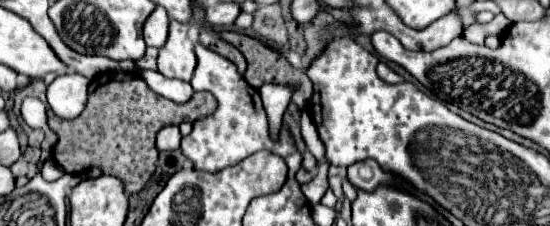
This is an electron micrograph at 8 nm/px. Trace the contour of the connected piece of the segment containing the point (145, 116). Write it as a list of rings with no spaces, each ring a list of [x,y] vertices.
[[[106,72],[90,82],[90,96],[86,110],[74,120],[62,120],[48,110],[52,118],[52,130],[58,136],[54,144],[54,160],[68,174],[82,174],[94,166],[100,166],[104,174],[120,178],[128,194],[140,192],[156,170],[158,148],[156,134],[166,124],[196,122],[216,110],[216,98],[210,92],[196,92],[186,104],[176,104],[164,96],[158,96],[134,72]]]

